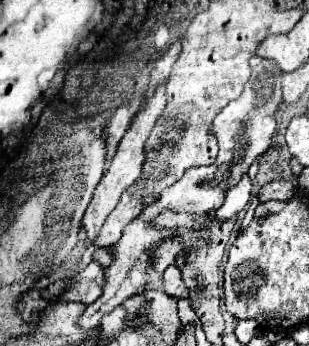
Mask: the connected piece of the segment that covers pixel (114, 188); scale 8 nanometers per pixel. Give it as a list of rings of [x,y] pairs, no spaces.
[[[160,86],[160,88],[156,90],[156,94],[148,100],[148,106],[142,108],[142,110],[132,118],[132,124],[130,124],[128,132],[124,134],[124,138],[120,140],[120,146],[118,146],[114,158],[110,160],[110,164],[108,164],[108,168],[106,168],[106,172],[104,172],[100,184],[98,184],[98,188],[94,190],[92,202],[90,202],[88,210],[86,210],[86,214],[84,214],[86,246],[92,246],[92,244],[94,244],[94,240],[96,240],[96,236],[98,236],[100,228],[104,226],[108,214],[116,208],[116,204],[118,204],[122,192],[124,192],[128,186],[132,186],[132,184],[140,178],[140,174],[142,174],[142,162],[144,162],[144,142],[146,142],[150,130],[154,128],[156,118],[162,114],[164,104],[166,104],[166,98],[164,98],[164,86]]]

